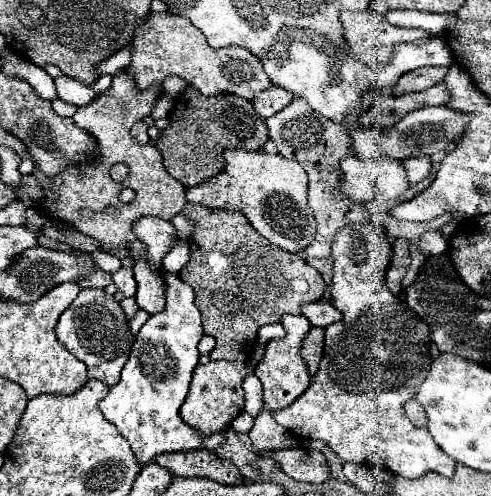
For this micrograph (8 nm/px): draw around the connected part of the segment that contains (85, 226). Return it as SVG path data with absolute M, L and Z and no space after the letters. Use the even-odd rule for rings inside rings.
M119 69L113 75L113 85L109 91L99 95L89 105L77 109L73 121L99 141L101 159L91 161L89 165L69 167L65 173L57 175L55 179L47 179L47 183L43 183L45 197L41 199L41 211L47 217L67 221L77 231L97 239L107 249L113 247L123 249L137 239L137 235L133 233L135 219L155 215L159 219L171 221L183 209L183 205L187 203L185 187L173 175L169 175L169 171L163 165L163 155L157 149L151 149L151 145L139 145L131 137L131 127L137 121L151 115L161 95L163 95L161 85L139 89L133 75L125 69ZM117 163L129 167L129 173L123 181L113 181L109 175L111 167Z

